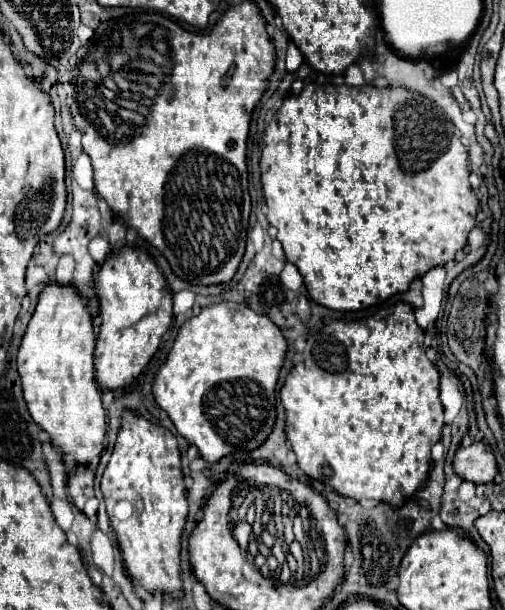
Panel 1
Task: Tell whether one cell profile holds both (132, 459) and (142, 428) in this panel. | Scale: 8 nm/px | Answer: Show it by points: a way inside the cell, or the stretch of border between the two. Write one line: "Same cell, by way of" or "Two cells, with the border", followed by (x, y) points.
Same cell, by way of (131, 455), (136, 447), (135, 435)

